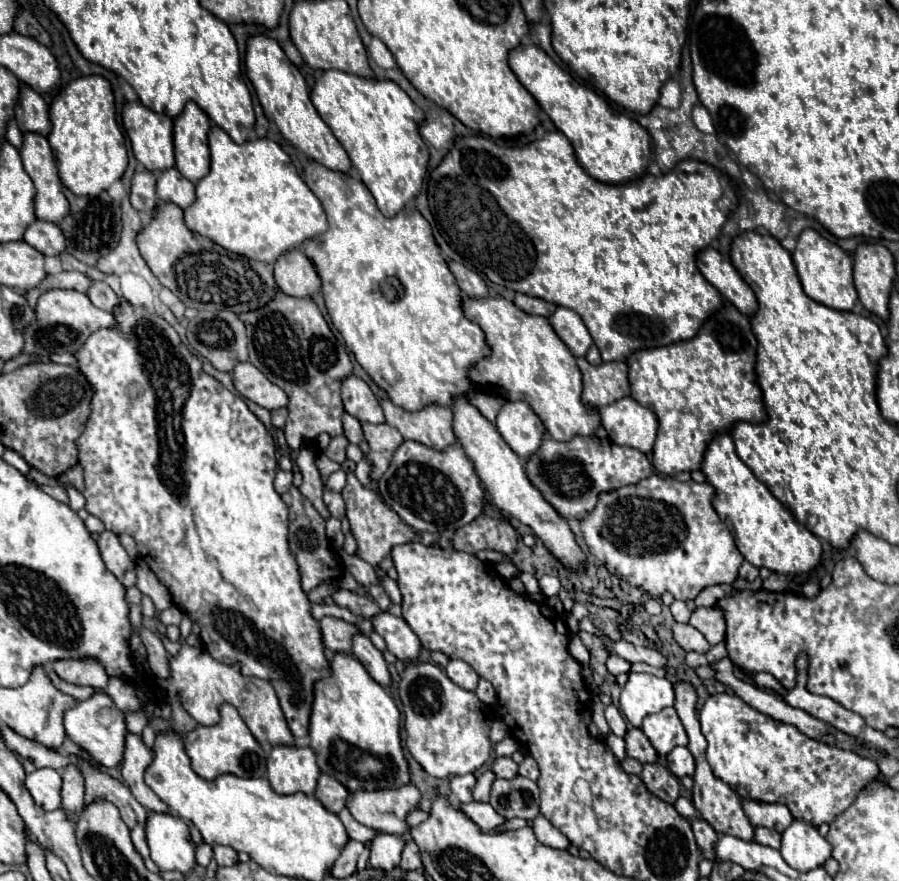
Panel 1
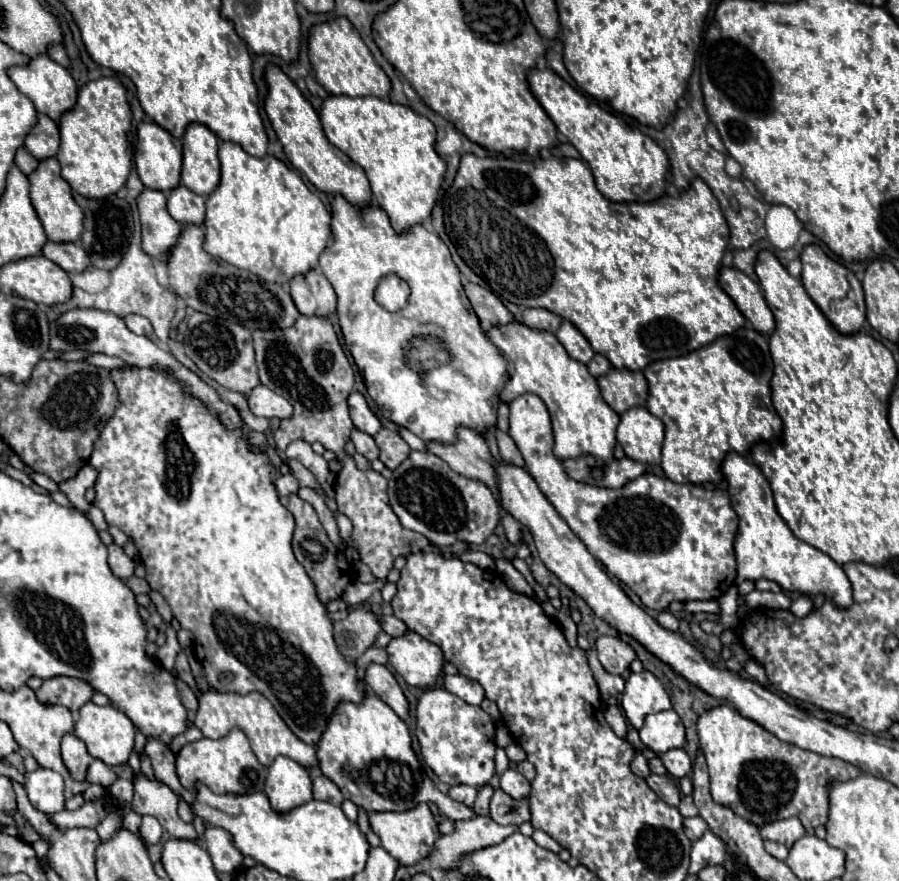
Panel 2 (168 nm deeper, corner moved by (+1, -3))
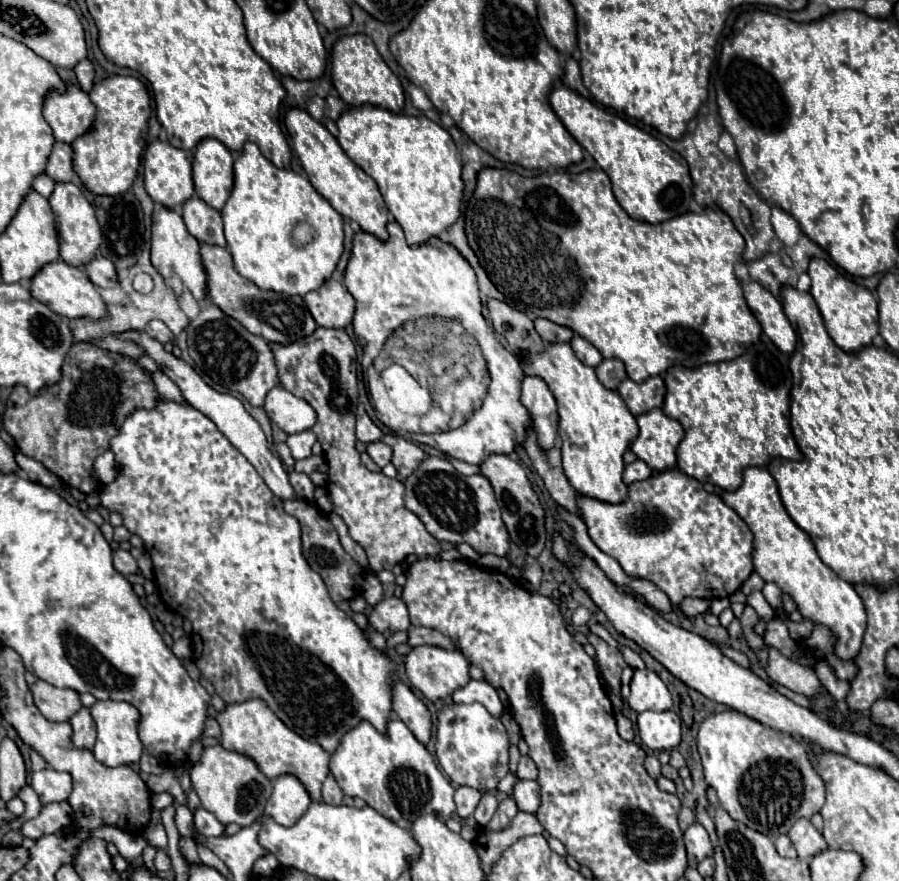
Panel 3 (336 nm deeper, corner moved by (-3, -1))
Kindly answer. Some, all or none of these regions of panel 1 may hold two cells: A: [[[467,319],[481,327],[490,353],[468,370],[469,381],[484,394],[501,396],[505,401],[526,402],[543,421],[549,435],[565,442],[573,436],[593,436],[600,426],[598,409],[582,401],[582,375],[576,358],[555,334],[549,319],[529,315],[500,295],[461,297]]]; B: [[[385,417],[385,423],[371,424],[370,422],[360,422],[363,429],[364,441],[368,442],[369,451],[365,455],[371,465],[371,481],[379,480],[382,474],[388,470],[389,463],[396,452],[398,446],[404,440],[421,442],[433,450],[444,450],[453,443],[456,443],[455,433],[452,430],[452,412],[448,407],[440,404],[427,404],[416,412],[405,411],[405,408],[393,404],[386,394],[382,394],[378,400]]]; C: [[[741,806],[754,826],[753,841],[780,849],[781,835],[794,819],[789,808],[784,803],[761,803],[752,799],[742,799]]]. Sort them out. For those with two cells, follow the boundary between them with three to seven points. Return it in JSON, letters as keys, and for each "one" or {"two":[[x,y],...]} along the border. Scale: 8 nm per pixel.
{"A":"one","B":{"two":[[385,423],[392,425],[404,439]]},"C":{"two":[[754,826],[765,825],[781,833]]}}

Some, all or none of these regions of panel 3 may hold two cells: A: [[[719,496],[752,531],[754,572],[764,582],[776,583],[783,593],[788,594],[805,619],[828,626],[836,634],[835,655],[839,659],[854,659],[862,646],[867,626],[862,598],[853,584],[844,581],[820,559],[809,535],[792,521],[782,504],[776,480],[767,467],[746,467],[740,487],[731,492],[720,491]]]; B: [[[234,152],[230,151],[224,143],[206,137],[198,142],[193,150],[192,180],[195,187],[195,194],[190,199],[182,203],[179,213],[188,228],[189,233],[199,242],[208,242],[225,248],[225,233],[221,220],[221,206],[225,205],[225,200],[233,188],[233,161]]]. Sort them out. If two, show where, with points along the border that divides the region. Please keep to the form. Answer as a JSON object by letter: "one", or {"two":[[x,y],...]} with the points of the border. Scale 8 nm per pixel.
{"A":"one","B":{"two":[[195,195],[205,200],[218,212]]}}

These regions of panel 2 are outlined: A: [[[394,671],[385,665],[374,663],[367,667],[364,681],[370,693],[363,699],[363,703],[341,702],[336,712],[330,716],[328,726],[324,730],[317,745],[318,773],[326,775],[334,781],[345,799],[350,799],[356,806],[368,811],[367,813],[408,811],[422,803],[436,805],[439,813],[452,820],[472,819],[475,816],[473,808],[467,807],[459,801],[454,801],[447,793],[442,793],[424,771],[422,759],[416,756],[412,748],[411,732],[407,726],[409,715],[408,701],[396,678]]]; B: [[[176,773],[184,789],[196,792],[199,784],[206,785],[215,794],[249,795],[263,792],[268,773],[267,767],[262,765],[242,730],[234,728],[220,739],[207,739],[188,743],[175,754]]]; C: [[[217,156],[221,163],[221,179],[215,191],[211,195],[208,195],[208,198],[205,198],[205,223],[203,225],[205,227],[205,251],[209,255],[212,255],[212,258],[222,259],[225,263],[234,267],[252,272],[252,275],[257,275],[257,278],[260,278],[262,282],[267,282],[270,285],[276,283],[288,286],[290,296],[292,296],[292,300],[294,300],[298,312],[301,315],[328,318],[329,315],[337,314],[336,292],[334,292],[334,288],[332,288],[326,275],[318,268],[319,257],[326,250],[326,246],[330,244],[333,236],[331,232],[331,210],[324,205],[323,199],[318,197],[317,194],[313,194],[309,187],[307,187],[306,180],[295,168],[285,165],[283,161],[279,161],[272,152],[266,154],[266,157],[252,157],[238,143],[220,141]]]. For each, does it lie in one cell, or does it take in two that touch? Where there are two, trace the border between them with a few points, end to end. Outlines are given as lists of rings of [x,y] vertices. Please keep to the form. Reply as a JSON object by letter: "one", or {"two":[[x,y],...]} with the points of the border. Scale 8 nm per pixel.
{"A":{"two":[[370,693],[372,692],[379,696],[406,722]]},"B":"one","C":{"two":[[317,267],[311,268],[304,274],[297,274],[288,285]]}}

